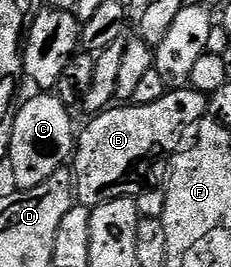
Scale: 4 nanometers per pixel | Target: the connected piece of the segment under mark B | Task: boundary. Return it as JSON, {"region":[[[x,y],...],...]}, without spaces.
{"region":[[[187,87],[167,90],[164,96],[155,101],[155,103],[116,105],[95,114],[83,133],[81,130],[72,157],[74,190],[77,202],[94,208],[104,204],[104,202],[110,202],[114,198],[131,196],[134,190],[132,190],[130,182],[134,179],[133,169],[136,163],[151,156],[160,155],[163,152],[166,152],[166,155],[176,153],[185,142],[184,135],[188,129],[195,128],[198,122],[207,116],[208,112],[209,98],[207,94]]]}

